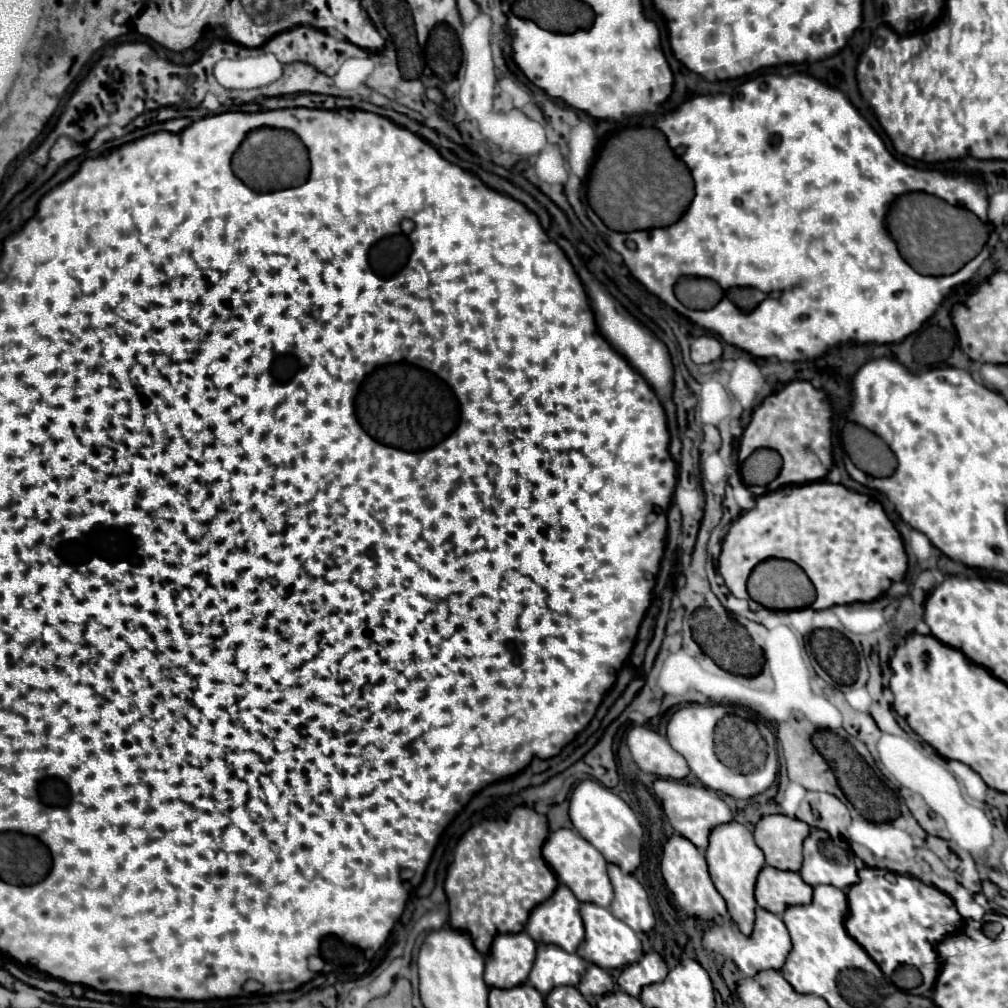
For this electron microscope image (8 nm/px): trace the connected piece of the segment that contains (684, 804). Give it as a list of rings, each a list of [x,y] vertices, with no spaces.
[[[655,780],[653,784],[655,796],[663,806],[663,812],[669,820],[669,824],[675,828],[677,834],[681,834],[683,838],[691,840],[699,852],[705,852],[709,846],[709,834],[715,826],[733,822],[733,812],[731,808],[717,796],[715,790],[703,788],[703,786],[695,786],[695,784],[685,784],[679,780]]]

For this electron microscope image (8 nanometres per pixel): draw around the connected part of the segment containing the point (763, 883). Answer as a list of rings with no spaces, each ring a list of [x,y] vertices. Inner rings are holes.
[[[765,866],[757,878],[755,898],[761,908],[773,914],[783,914],[789,906],[809,904],[813,898],[813,888],[803,882],[797,872]]]

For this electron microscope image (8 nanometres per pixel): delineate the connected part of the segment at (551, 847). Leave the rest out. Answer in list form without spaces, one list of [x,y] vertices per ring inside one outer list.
[[[561,828],[553,834],[549,834],[549,838],[543,846],[543,858],[555,872],[557,880],[561,884],[565,884],[575,894],[575,898],[579,898],[579,902],[593,902],[603,908],[607,908],[611,904],[613,886],[607,876],[607,862],[605,862],[603,854],[593,844],[589,844],[581,834],[569,830],[569,828]]]

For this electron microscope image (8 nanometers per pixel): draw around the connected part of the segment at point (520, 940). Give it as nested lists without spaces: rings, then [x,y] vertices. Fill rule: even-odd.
[[[527,932],[499,934],[493,940],[485,962],[485,982],[489,988],[515,988],[527,982],[535,960],[535,942]]]

